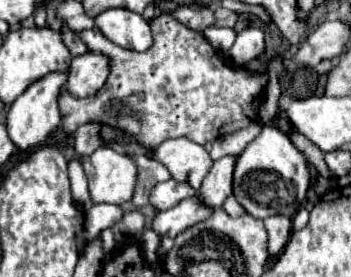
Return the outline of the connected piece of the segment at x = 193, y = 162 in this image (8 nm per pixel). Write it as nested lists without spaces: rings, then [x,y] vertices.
[[[189,138],[165,140],[157,148],[155,158],[169,168],[171,176],[177,182],[187,182],[195,190],[201,188],[205,174],[213,166],[213,160],[211,160],[209,152],[205,150],[205,146],[201,146]]]

